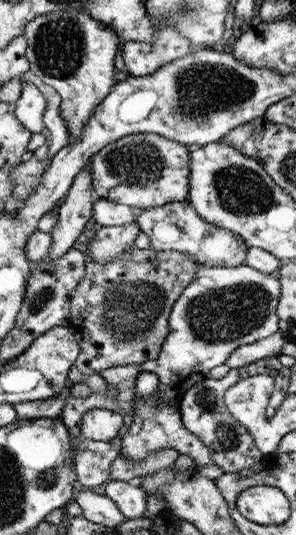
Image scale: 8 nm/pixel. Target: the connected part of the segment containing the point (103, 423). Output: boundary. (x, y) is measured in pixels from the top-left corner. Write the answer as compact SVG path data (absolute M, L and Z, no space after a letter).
M92 409L86 412L81 421L82 437L87 441L111 440L123 428L123 418L118 412L108 409Z

